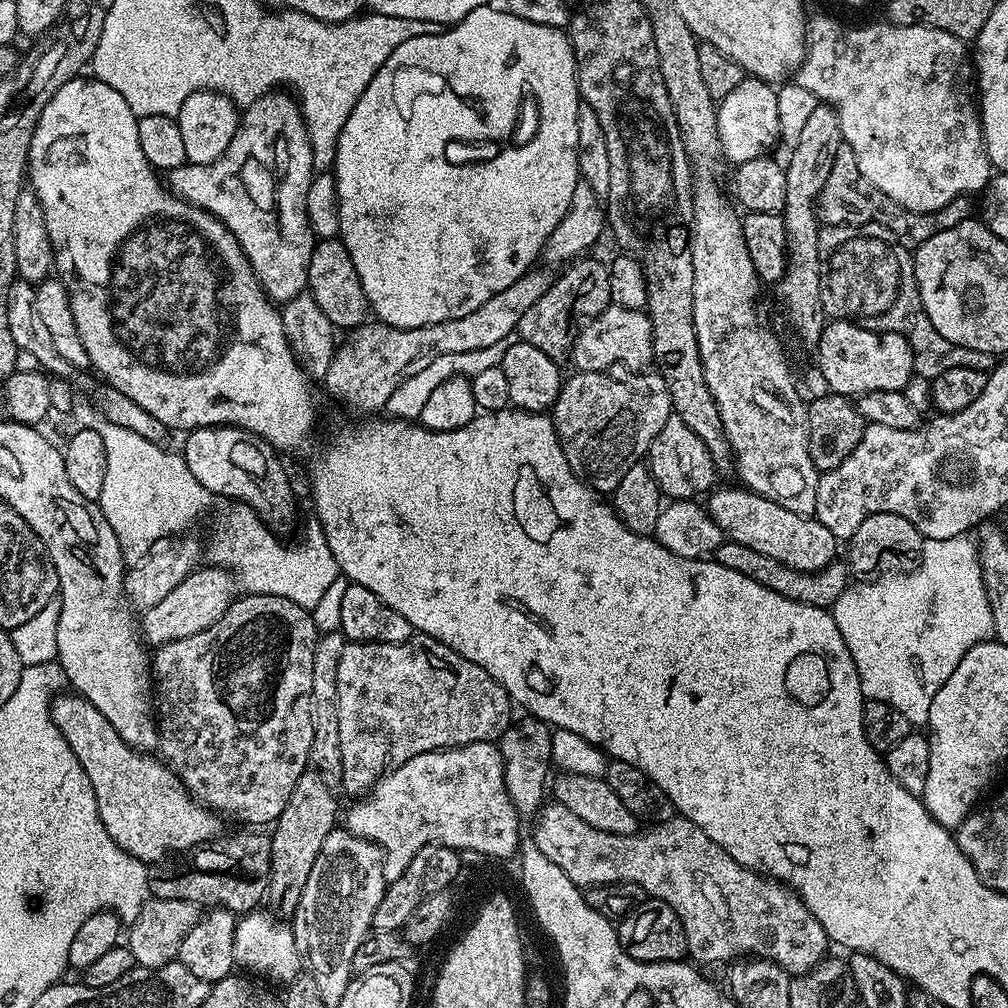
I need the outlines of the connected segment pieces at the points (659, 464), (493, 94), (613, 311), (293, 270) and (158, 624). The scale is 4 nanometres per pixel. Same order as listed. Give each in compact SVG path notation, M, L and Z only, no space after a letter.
M676 415L670 417L662 430L658 430L654 442L648 447L646 463L654 474L661 493L669 501L696 500L700 495L703 497L711 493L718 484L714 458L710 458L706 442L702 442L702 438L698 438L698 434L694 434L694 430L690 430L690 426L686 426L686 422L682 422L682 418Z
M485 6L472 10L470 14L466 14L464 18L451 25L442 34L419 36L418 38L410 38L410 42L402 42L402 46L398 46L398 50L394 50L394 54L390 54L390 58L386 58L382 70L378 70L378 74L374 74L370 86L366 86L366 90L362 90L362 98L358 98L354 110L350 110L350 118L346 118L346 126L342 126L342 134L338 138L338 146L334 157L334 163L336 163L336 168L334 167L336 201L338 202L338 222L340 223L338 238L350 254L350 262L354 262L354 270L358 270L358 278L362 282L362 290L368 299L371 315L381 324L389 324L395 328L417 328L434 322L446 322L454 318L462 318L464 314L471 314L474 310L478 310L478 306L490 302L490 298L494 298L494 294L499 294L501 290L506 290L506 286L514 286L514 282L518 282L518 278L522 278L530 271L535 265L532 263L541 259L544 243L550 238L550 234L554 234L554 226L558 226L558 222L562 222L562 218L566 218L566 210L570 210L570 198L574 194L577 181L581 179L578 110L582 103L578 78L576 77L576 59L574 58L572 43L569 42L567 35L559 28L528 22L516 17L503 7L500 8Z
M611 303L608 309L602 314L598 314L594 319L587 321L583 325L584 328L575 333L572 341L572 350L570 353L570 360L576 363L577 369L586 372L608 372L615 364L629 364L629 369L640 370L645 366L653 363L652 359L652 327L650 326L650 318L647 311L644 310L630 310L623 308L617 304Z
M276 90L243 109L238 130L234 138L230 138L230 146L226 146L219 158L209 164L187 163L178 166L174 169L172 184L170 180L171 191L177 196L186 198L189 204L197 208L205 208L232 231L254 274L260 279L265 294L273 302L283 302L300 295L308 284L314 233L308 222L306 194L314 175L312 163L314 157L308 127L304 125L300 105L295 95Z
M215 566L197 567L191 572L162 602L150 606L138 620L138 631L143 643L148 646L159 646L166 642L178 642L178 638L190 638L190 634L198 634L198 630L206 630L206 626L214 626L222 614L237 599L238 585L227 568Z

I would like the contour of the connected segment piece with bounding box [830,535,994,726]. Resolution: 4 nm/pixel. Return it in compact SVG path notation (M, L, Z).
M963 535L954 538L942 538L941 540L925 540L924 550L920 553L918 563L915 565L917 568L913 572L908 572L905 576L881 575L879 578L873 578L867 582L849 583L848 589L832 603L830 609L834 622L846 642L846 650L850 650L850 658L854 658L856 663L864 699L881 700L886 702L886 706L894 706L894 710L902 710L902 714L906 714L906 718L913 726L927 725L930 702L934 702L934 694L938 694L940 687L948 683L950 674L954 674L958 662L964 660L964 656L972 650L973 646L982 644L984 640L993 639L994 636L994 618L990 614L990 606L986 598L986 586L980 569L980 550L975 539L968 539L972 538Z

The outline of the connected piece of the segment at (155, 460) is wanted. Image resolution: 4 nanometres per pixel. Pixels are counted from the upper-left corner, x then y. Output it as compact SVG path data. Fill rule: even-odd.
M91 402L74 405L72 416L79 427L94 430L104 439L106 478L98 503L125 553L137 552L140 558L149 555L160 532L180 534L191 529L188 527L214 503L212 492L190 474L179 451L167 452L167 447L134 434L134 430L114 426Z

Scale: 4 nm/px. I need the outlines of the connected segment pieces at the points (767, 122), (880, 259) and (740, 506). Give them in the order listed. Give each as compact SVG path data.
M745 78L742 82L738 82L738 86L734 86L734 90L730 90L730 94L726 94L726 98L719 100L716 109L718 138L720 139L723 159L728 159L729 165L735 166L742 162L750 162L750 158L767 156L773 151L772 147L777 147L780 131L778 130L778 98L776 93L777 89L773 85L767 84L765 80Z
M838 224L825 227L820 233L820 289L825 317L849 320L875 332L902 334L912 351L915 375L930 382L938 374L955 368L991 372L998 363L993 353L970 350L942 338L942 334L934 330L934 322L926 318L913 253L900 244L887 244L876 236L863 236L859 231L863 232L856 226Z
M743 486L735 487L717 487L706 500L708 513L731 543L750 546L750 550L758 550L758 554L766 554L803 572L820 572L837 559L836 536L830 534L830 530L826 530L826 526L822 526L815 516L794 514L794 510L786 510L786 506L778 506L778 502L757 492L749 492Z

